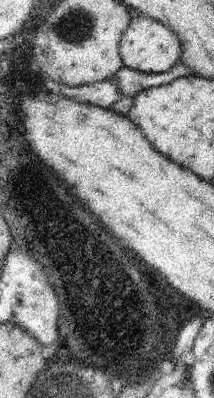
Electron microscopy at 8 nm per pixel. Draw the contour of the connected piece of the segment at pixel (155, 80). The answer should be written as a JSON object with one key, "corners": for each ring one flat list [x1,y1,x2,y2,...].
{"corners":[[178,61,168,72,157,75,146,74,123,66,110,81,114,81,119,92,123,94,124,98,127,98,135,97,139,92,148,90,148,88,167,85,177,78,190,75,194,75,190,68]]}

